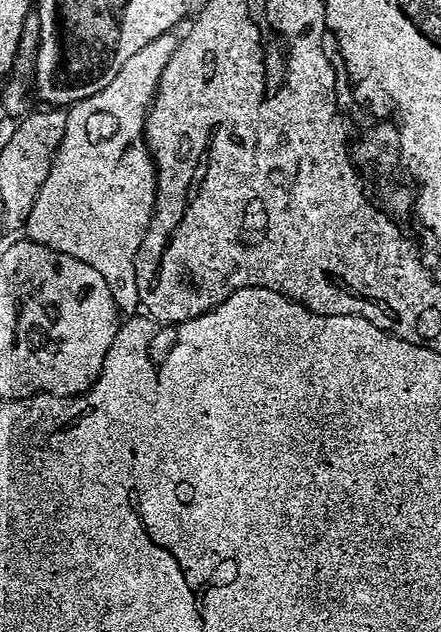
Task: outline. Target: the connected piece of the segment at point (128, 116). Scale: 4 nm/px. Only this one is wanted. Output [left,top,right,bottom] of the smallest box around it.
[25,32,180,315]

